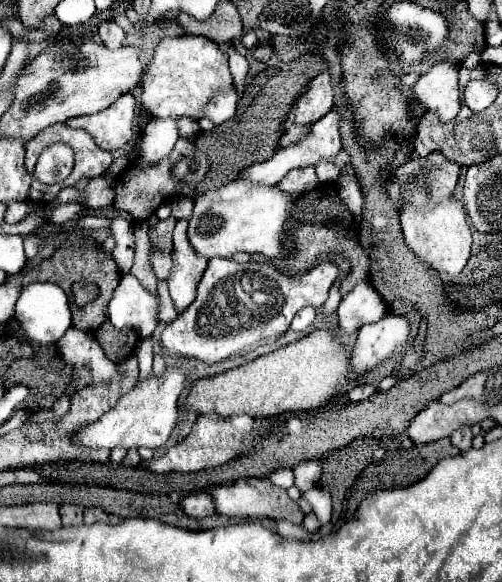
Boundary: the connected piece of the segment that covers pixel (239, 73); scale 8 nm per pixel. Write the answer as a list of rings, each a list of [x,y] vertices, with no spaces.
[[[237,52],[231,54],[229,56],[229,68],[231,68],[231,76],[233,76],[233,82],[235,82],[235,88],[245,86],[245,80],[247,80],[247,74],[249,74],[247,58],[237,54]]]

